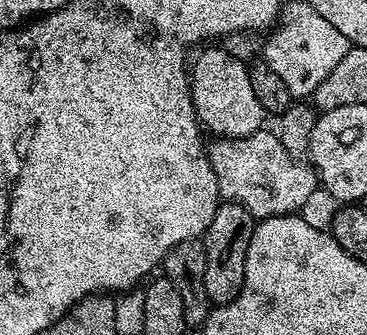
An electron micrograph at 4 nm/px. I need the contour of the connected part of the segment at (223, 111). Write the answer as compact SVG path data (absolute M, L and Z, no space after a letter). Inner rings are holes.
M208 46L204 53L201 54L200 57L193 59L190 64L190 83L192 85L192 105L194 106L194 110L196 111L196 118L200 121L201 125L205 129L208 128L213 133L211 134L216 138L231 138L234 136L249 136L250 134L254 134L255 132L261 131L265 127L264 119L266 119L266 113L263 106L258 102L258 98L254 98L254 86L250 86L250 78L248 77L248 64L245 61L240 61L238 57L231 56L228 52L223 52L222 49L216 48L220 46Z

